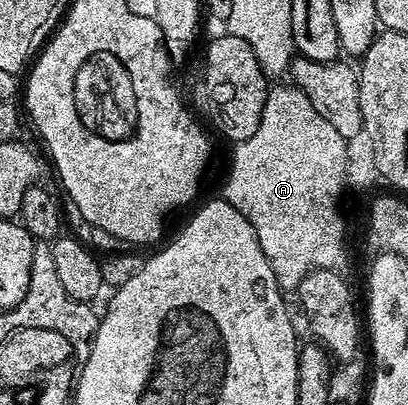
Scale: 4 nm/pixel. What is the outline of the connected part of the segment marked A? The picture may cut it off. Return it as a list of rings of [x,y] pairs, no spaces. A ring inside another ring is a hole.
[[[286,83],[286,85],[276,85],[269,88],[267,101],[263,105],[262,119],[259,120],[259,125],[254,135],[250,139],[237,142],[234,146],[234,153],[230,161],[230,169],[224,183],[223,200],[228,201],[235,209],[244,215],[247,221],[254,227],[255,234],[258,235],[259,243],[262,246],[263,254],[270,262],[270,269],[274,271],[275,279],[279,283],[283,292],[295,292],[307,273],[316,269],[334,270],[336,272],[345,272],[346,267],[346,225],[340,213],[339,205],[342,203],[342,198],[338,195],[340,189],[340,181],[342,181],[342,161],[344,161],[344,149],[346,140],[341,137],[340,133],[332,127],[332,124],[325,121],[320,115],[320,112],[314,108],[310,99],[297,86]]]

